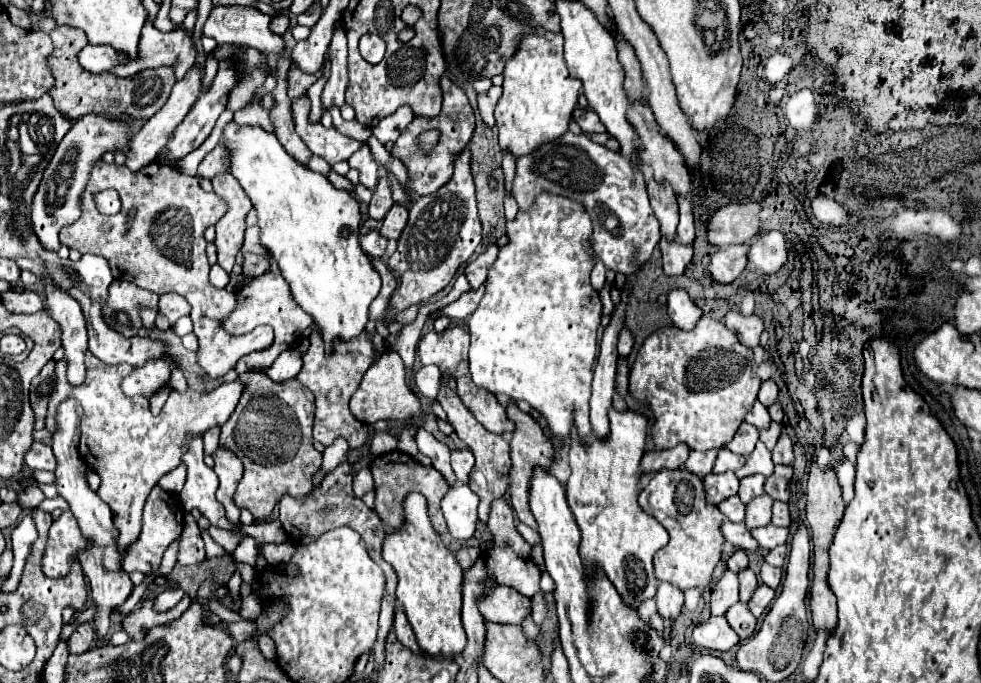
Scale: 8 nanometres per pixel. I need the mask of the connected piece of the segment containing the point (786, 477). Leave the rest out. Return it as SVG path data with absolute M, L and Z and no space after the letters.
M775 465L773 475L765 481L765 491L769 497L779 501L789 501L789 481L791 481L793 469L791 465Z

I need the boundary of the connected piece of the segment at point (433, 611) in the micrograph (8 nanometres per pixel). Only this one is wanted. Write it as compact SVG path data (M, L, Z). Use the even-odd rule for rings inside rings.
M409 493L405 497L403 517L403 525L383 539L383 559L399 577L397 601L403 605L423 653L431 657L461 655L467 645L467 635L461 623L463 569L431 527L427 517L427 501L421 493Z

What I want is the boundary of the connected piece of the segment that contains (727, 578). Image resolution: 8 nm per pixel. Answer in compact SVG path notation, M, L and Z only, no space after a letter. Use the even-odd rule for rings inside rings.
M725 571L715 589L711 591L711 615L725 615L725 611L739 601L739 585L737 575L733 571Z

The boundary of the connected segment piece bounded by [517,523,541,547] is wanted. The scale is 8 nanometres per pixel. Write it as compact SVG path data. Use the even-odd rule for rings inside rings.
M519 523L517 525L517 531L521 533L521 537L531 545L531 547L535 547L535 545L539 545L541 543L541 539L539 539L539 533L535 531L535 529L531 529L531 527L527 527L527 525L523 525L523 523Z

